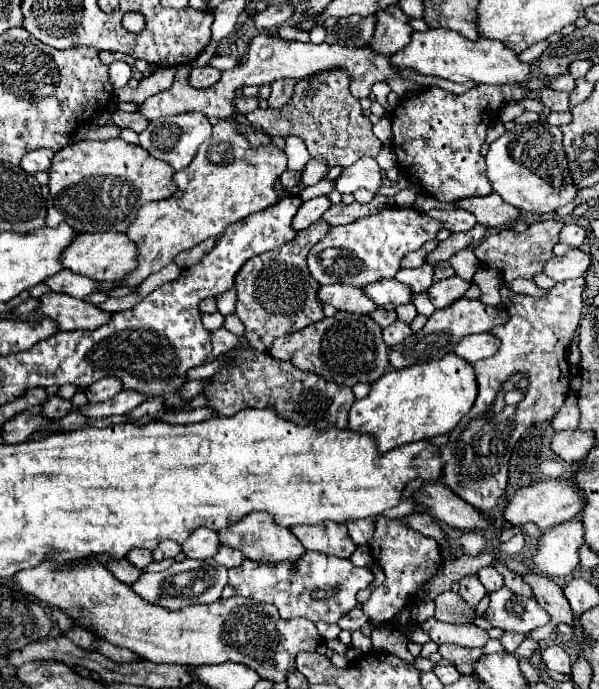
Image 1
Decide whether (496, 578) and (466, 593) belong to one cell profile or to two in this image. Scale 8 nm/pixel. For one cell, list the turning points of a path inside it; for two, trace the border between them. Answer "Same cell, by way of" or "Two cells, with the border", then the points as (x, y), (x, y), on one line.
Two cells, with the border (477, 574), (480, 583), (484, 585), (487, 592)

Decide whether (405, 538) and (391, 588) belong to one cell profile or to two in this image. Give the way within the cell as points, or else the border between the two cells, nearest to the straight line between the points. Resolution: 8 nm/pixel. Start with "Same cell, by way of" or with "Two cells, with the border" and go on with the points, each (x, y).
Same cell, by way of (394, 561)

